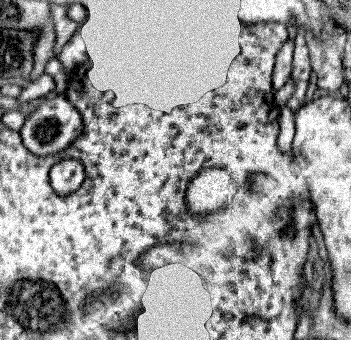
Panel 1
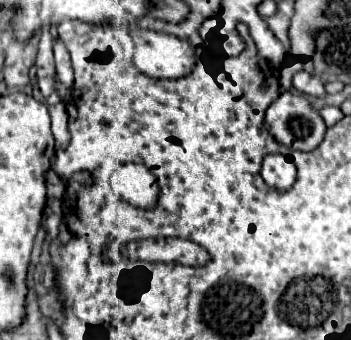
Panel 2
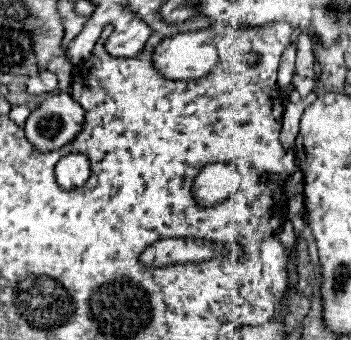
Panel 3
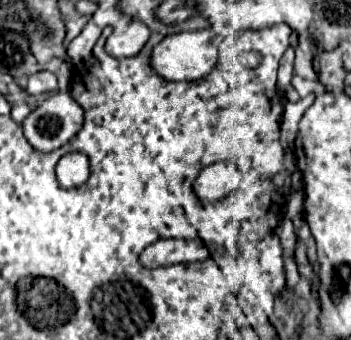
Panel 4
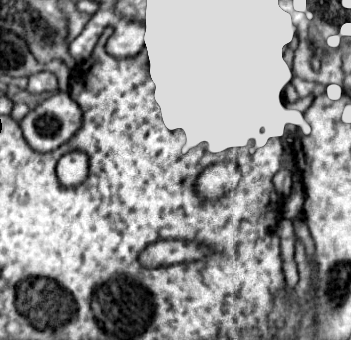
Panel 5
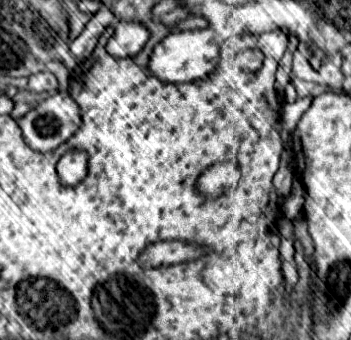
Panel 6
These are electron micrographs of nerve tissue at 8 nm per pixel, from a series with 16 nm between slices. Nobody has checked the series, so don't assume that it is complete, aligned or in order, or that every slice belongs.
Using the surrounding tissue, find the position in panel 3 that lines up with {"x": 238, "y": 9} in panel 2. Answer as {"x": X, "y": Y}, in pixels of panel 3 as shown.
{"x": 112, "y": 9}

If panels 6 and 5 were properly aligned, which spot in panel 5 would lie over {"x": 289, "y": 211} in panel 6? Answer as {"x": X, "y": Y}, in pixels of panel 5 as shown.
{"x": 289, "y": 211}

